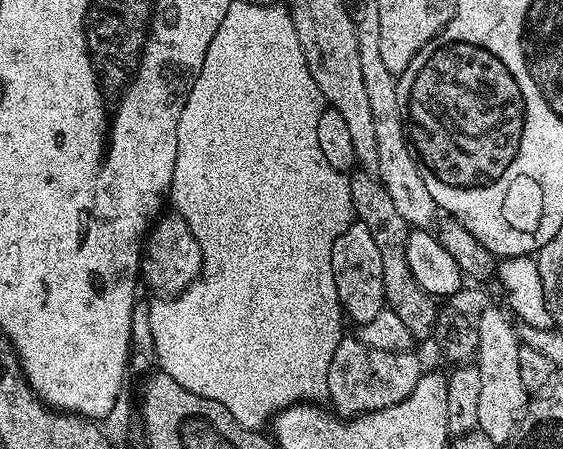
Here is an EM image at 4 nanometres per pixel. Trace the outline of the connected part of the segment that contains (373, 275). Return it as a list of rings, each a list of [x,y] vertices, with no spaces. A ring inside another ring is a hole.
[[[359,221],[349,223],[347,229],[338,237],[338,241],[334,241],[332,272],[343,314],[347,318],[349,315],[354,321],[353,324],[359,325],[366,321],[374,321],[374,317],[378,317],[378,313],[385,310],[382,257],[365,223]]]

